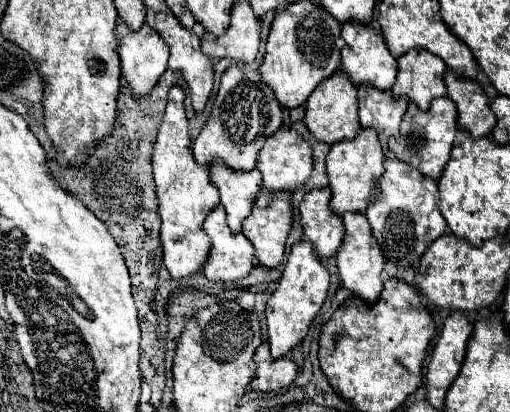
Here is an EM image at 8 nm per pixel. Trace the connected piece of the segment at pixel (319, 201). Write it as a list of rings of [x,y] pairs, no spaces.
[[[330,187],[312,189],[300,203],[300,223],[304,237],[316,245],[318,257],[326,259],[340,249],[344,237],[342,217],[330,211]]]

